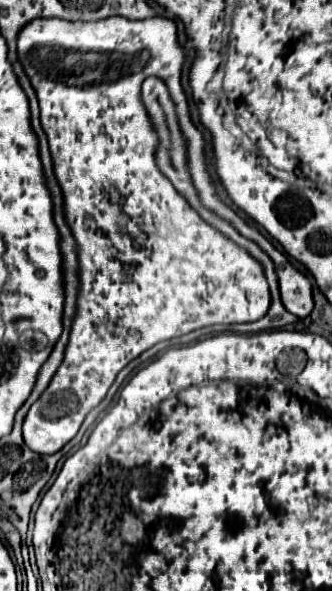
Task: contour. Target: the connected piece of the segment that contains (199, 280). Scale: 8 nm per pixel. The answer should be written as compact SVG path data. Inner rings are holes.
M39 17L25 23L17 35L17 57L39 99L41 127L49 141L55 179L63 193L65 221L75 237L79 259L77 313L73 317L63 361L55 371L49 387L31 405L23 421L23 441L39 455L51 455L69 443L77 435L87 413L103 401L117 373L155 343L181 337L215 323L251 323L265 317L271 307L271 293L263 265L243 247L203 223L203 219L183 201L171 181L159 171L155 161L159 135L153 129L151 117L147 115L141 99L141 83L145 77L163 77L171 91L178 122L189 141L189 169L193 169L193 181L197 181L197 191L201 193L203 205L231 221L245 237L253 239L269 253L277 265L275 269L279 275L283 305L293 315L307 317L313 311L313 289L309 277L293 267L283 251L279 251L257 227L247 225L245 219L239 217L237 211L225 205L217 195L215 181L209 173L205 157L205 137L191 121L189 101L181 87L181 69L187 53L187 47L179 43L177 23L167 17L151 17L141 21L131 21L125 17L107 17L101 21L63 21L57 17ZM99 223L105 223L107 229L101 229ZM107 233L127 233L141 246L153 239L151 259L143 265L127 269L123 255L113 249Z

